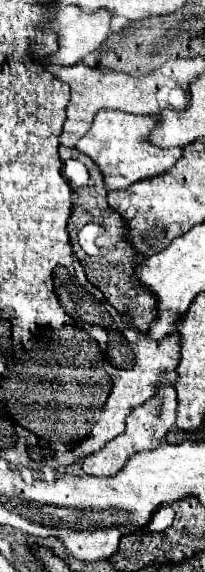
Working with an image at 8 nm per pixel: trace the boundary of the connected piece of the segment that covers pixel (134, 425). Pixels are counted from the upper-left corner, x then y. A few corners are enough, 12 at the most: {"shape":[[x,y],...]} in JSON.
{"shape":[[176,391],[128,415],[124,433],[88,455],[86,475],[112,477],[134,453],[156,449],[176,425]]}

